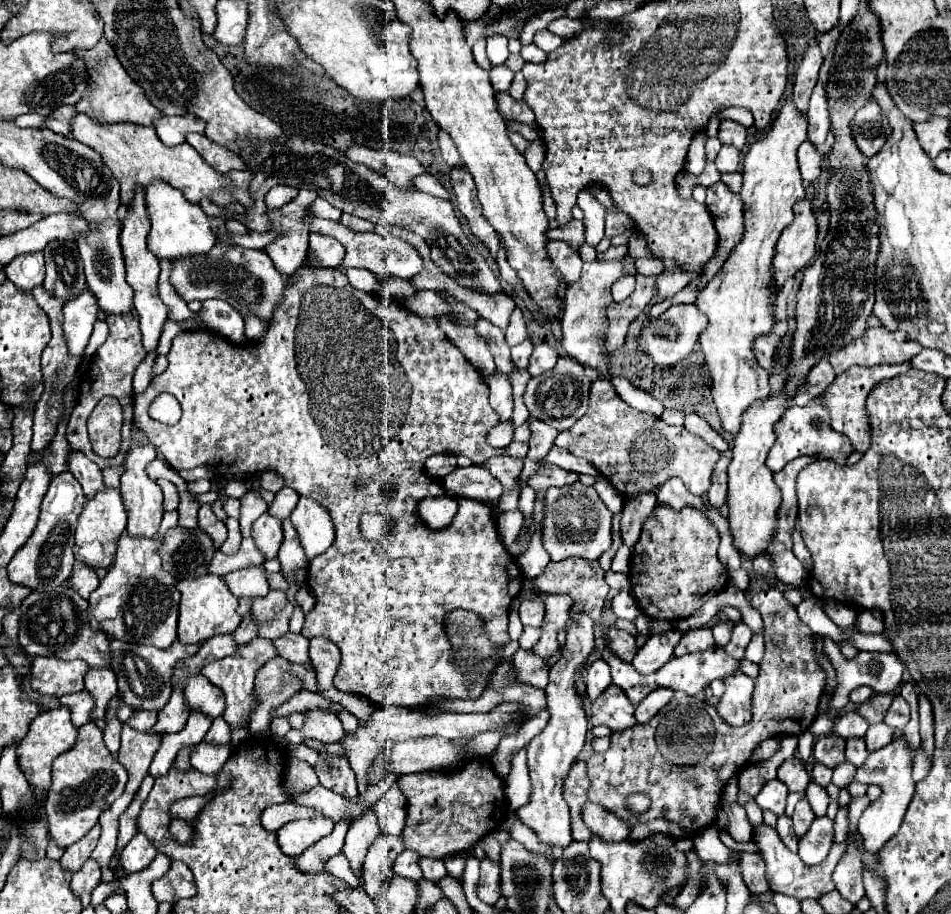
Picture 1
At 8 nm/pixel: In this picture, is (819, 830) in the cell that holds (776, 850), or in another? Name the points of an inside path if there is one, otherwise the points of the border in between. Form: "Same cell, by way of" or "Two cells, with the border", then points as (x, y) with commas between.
Two cells, with the border (797, 852), (800, 859), (806, 865), (819, 865), (824, 862), (835, 842)

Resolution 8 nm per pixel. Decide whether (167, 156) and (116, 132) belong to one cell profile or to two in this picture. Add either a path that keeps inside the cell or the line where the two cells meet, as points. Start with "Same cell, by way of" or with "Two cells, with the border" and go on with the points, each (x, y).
Same cell, by way of (136, 146)

